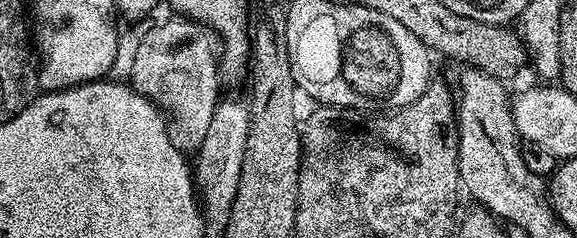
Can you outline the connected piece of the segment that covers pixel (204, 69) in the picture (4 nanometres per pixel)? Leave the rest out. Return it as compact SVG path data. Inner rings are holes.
M183 17L171 18L165 23L158 24L157 27L150 28L141 37L140 44L137 45L136 52L132 55L130 86L139 95L145 95L152 100L161 111L170 116L168 134L172 136L172 144L182 153L195 153L200 150L202 141L206 137L206 129L210 129L210 117L214 117L216 104L222 98L218 51L217 48L212 48L214 45L217 46L218 36L203 23L196 23L192 19Z

